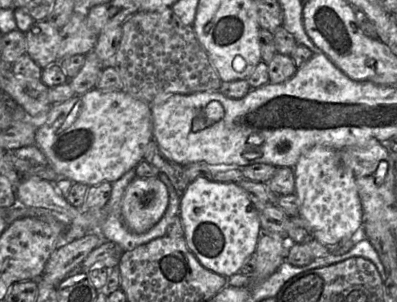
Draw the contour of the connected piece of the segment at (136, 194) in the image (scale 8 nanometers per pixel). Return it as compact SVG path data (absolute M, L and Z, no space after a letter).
M135 177L123 195L123 222L133 233L145 233L161 220L168 205L169 193L159 177Z

